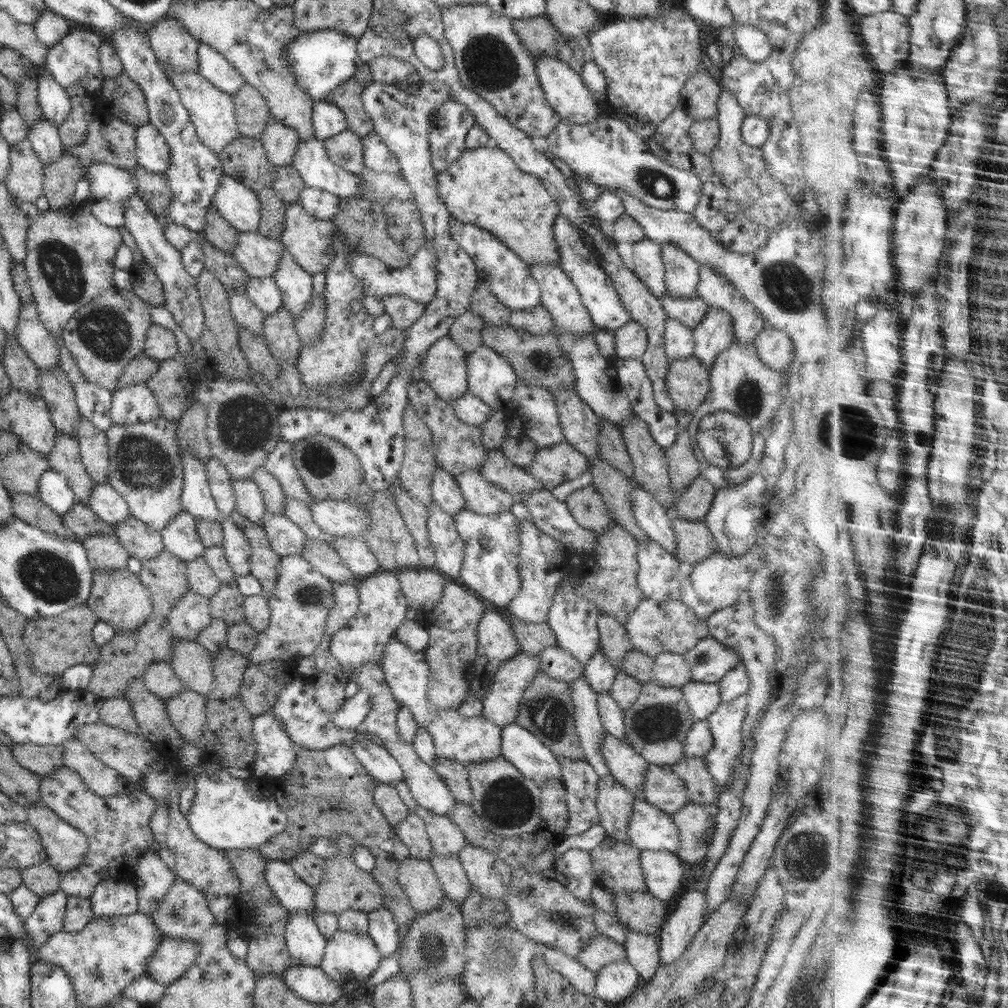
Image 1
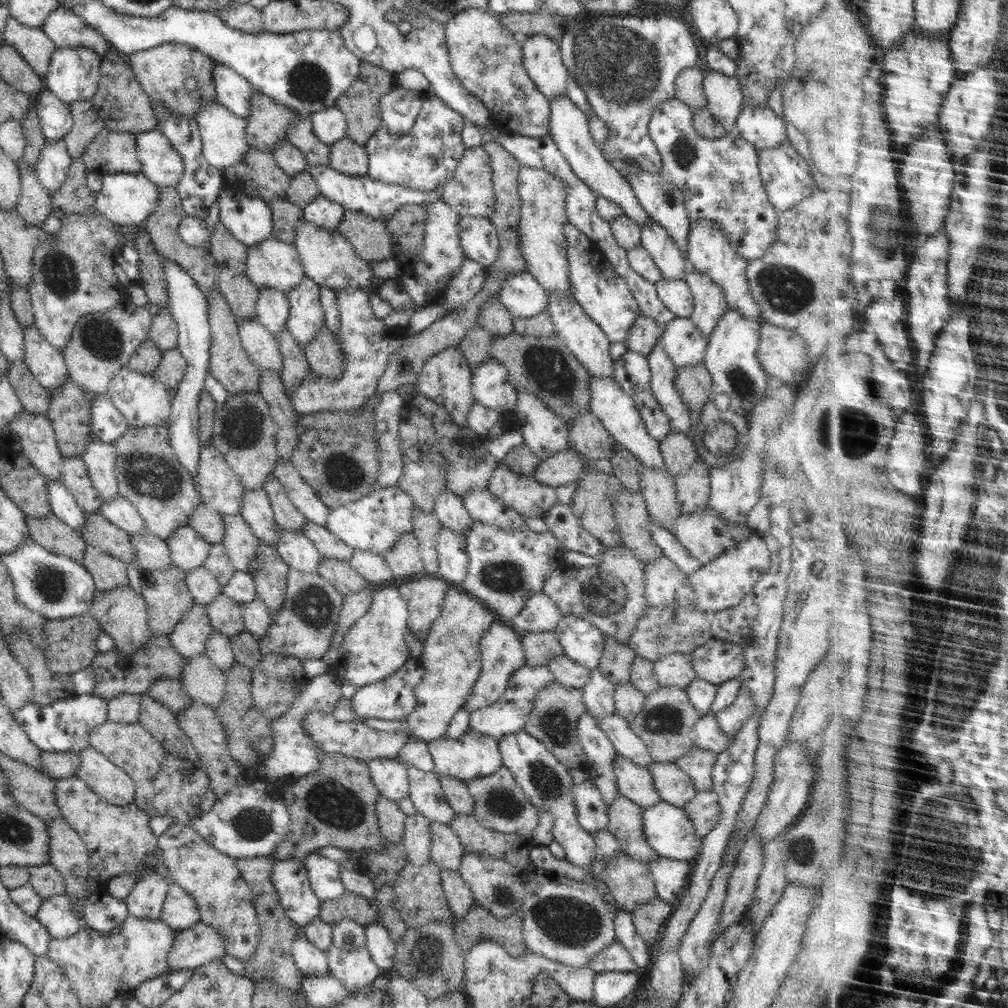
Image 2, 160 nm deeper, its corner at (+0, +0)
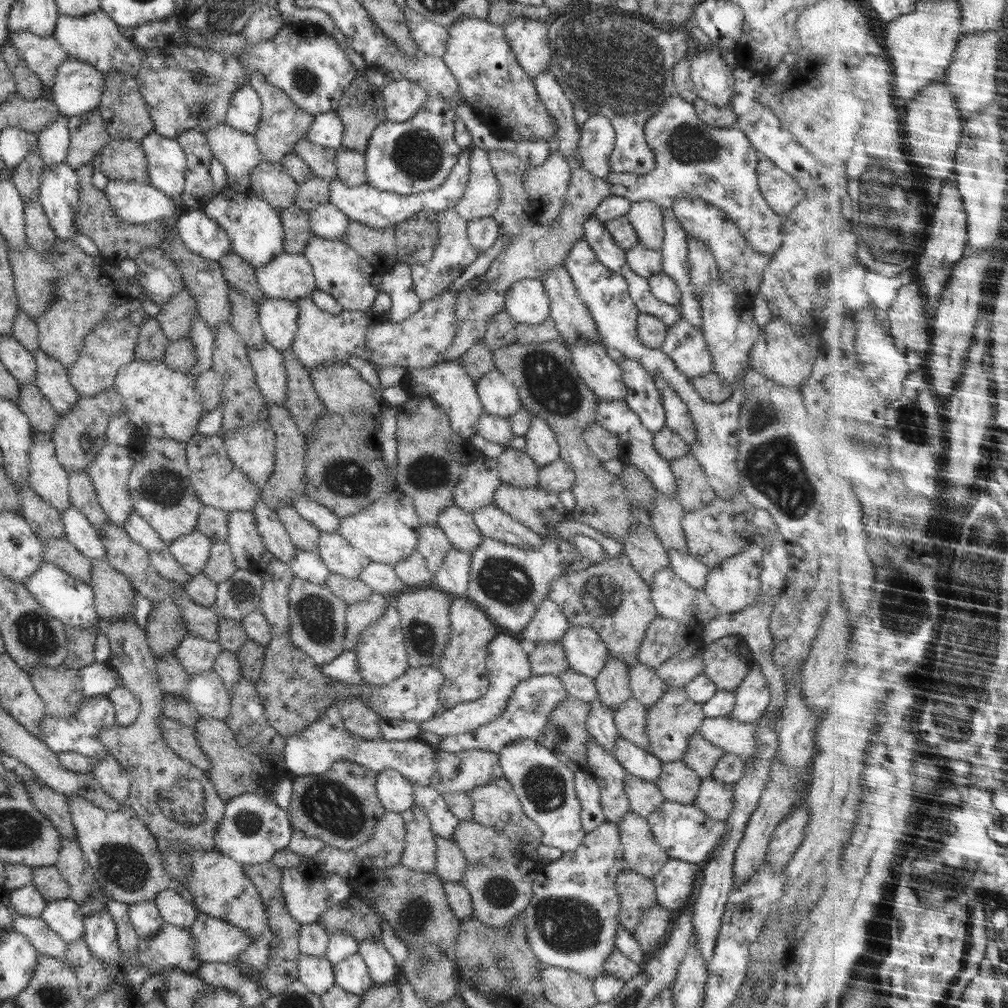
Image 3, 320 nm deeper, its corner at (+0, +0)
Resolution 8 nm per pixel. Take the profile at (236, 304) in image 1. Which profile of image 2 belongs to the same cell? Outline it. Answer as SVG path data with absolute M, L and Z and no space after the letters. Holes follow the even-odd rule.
M256 317L238 318L237 325L242 347L251 358L254 366L259 370L275 370L280 373L283 369L283 356L280 355L280 350L278 350L276 337L272 336L267 328L264 328L264 326L257 321Z

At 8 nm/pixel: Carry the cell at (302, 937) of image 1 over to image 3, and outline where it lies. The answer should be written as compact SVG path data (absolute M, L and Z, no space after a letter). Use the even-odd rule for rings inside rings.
M301 954L297 964L298 980L302 981L312 994L320 997L335 983L333 965L325 957Z

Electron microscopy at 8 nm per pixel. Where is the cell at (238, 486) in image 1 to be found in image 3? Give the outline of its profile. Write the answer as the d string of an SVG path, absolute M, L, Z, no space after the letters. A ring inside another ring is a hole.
M259 497L252 512L267 552L270 552L284 564L289 565L290 568L295 555L295 546L292 544L284 525L280 522L277 511L268 508Z

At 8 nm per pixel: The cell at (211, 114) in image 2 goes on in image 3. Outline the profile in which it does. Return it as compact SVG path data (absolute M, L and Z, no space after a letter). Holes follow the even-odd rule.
M226 122L209 128L204 134L211 153L226 169L226 188L242 193L250 191L252 171L263 160L255 136L234 130Z

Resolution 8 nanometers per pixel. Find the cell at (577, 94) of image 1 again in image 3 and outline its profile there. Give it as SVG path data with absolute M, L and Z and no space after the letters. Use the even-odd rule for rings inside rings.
M518 17L502 26L506 40L516 55L519 65L534 78L549 71L548 25L539 20Z

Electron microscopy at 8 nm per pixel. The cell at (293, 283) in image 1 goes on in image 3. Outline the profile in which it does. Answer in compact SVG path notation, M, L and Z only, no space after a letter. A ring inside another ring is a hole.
M311 297L296 300L299 308L298 331L292 343L292 350L304 368L310 371L315 366L325 366L331 362L347 363L349 356L361 356L367 359L370 352L366 350L366 333L373 322L388 320L387 314L379 315L372 308L365 311L345 311L341 316L321 310Z

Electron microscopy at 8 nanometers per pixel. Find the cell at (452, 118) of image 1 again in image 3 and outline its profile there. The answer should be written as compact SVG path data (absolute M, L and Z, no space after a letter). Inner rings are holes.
M428 94L423 107L410 120L395 123L386 119L376 125L365 155L367 184L378 190L409 196L438 188L462 152L453 139L457 114L448 100Z

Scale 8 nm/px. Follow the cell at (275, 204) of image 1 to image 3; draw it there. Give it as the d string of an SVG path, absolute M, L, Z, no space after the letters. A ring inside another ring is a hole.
M292 205L278 211L284 230L284 251L290 255L302 255L306 243L312 239L313 233L308 220L309 212Z

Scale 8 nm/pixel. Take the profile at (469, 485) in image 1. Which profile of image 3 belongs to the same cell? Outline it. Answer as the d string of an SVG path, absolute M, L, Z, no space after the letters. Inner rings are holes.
M494 503L472 513L480 534L518 548L540 548L543 538L525 524L514 520Z

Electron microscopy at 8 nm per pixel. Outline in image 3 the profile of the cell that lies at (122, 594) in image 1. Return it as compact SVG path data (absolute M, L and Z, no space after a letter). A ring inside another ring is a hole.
M129 612L128 617L116 620L99 618L97 626L98 632L105 634L109 640L111 657L108 661L124 681L124 687L140 700L140 716L129 726L114 726L100 730L98 740L107 754L130 775L132 791L128 795L126 805L134 810L136 817L140 818L152 835L168 843L181 840L204 850L215 850L214 833L225 814L224 801L216 796L207 772L180 759L162 738L160 719L163 716L161 705L164 693L158 686L156 676L158 658L148 646L147 633L138 626L134 614L135 612Z

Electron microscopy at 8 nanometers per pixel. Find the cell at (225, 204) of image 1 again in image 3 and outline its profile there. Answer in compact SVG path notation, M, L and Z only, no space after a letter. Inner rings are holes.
M222 189L206 204L203 212L215 220L226 232L230 244L236 254L242 256L255 269L260 269L278 255L284 253L284 230L278 216L278 210L268 205L266 201L255 197L249 191L238 192Z

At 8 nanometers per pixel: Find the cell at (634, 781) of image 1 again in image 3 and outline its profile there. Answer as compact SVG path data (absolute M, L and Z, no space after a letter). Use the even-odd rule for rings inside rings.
M629 772L625 776L624 792L629 800L629 810L644 819L648 819L665 799L656 782L642 780Z

